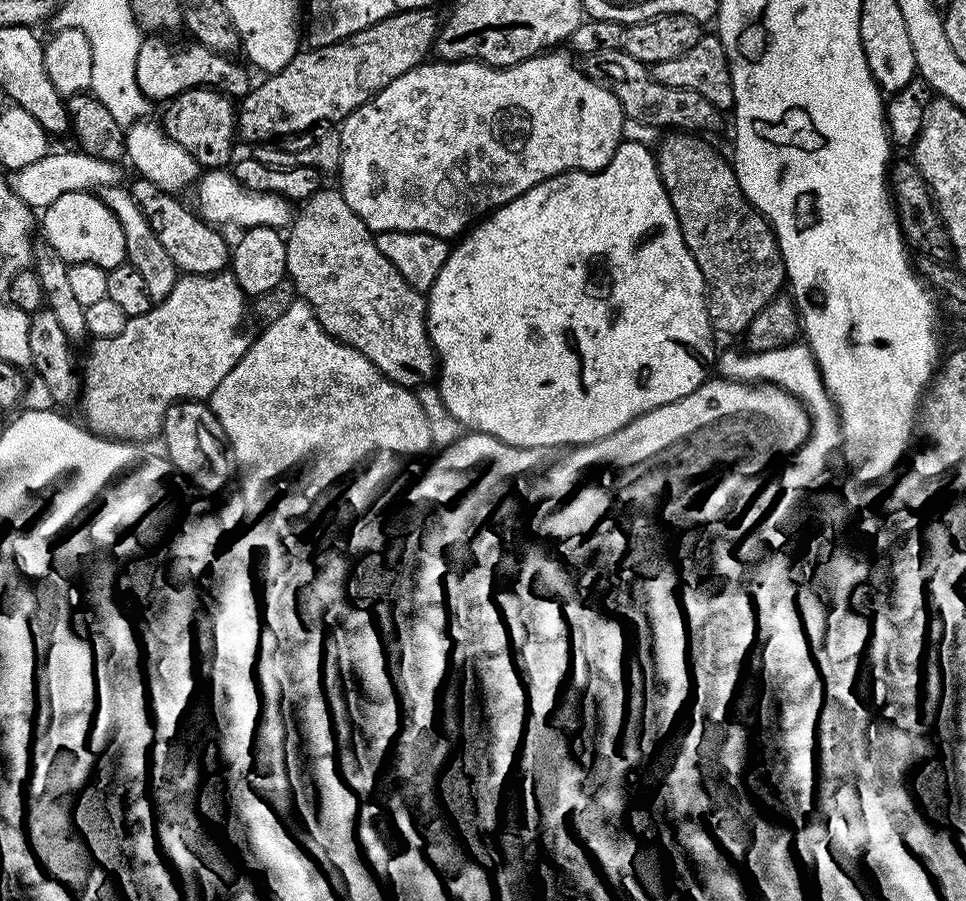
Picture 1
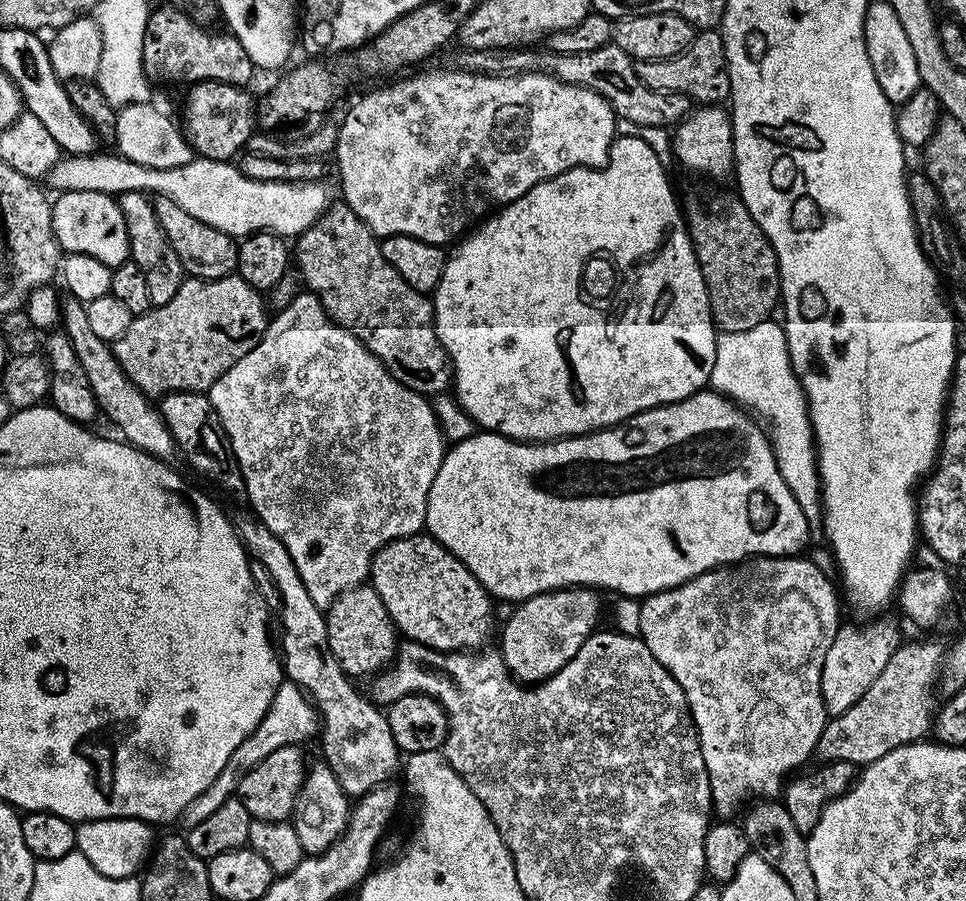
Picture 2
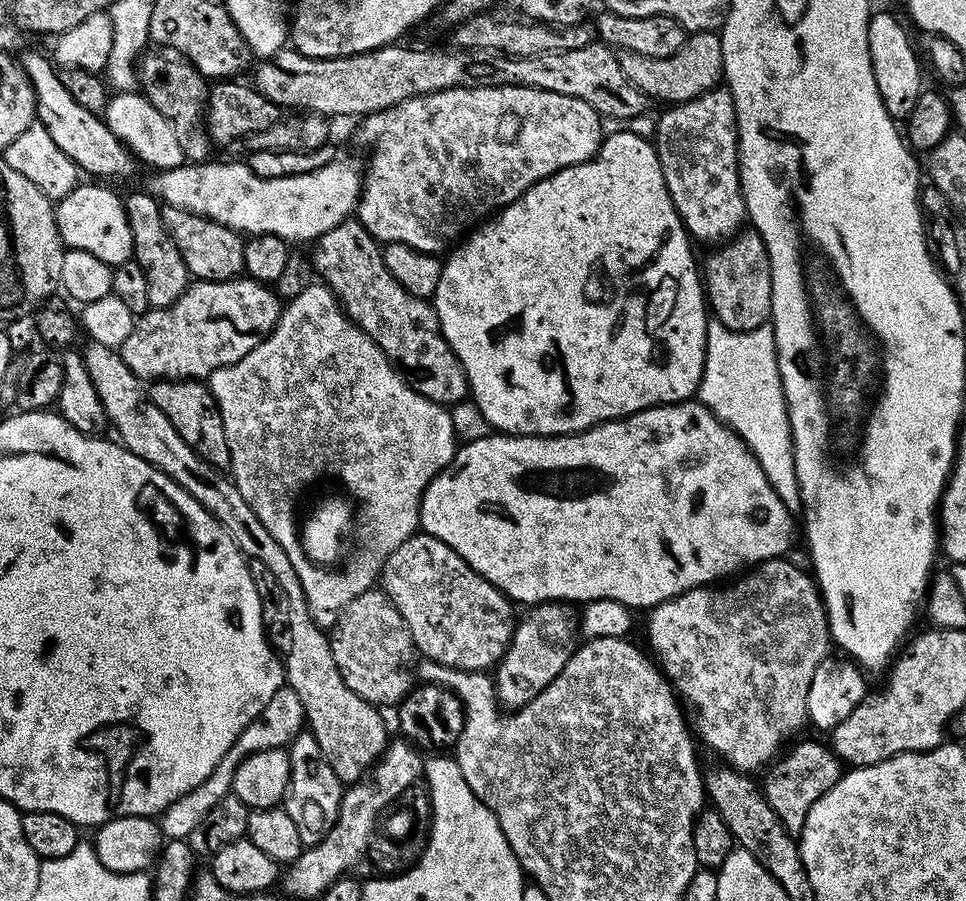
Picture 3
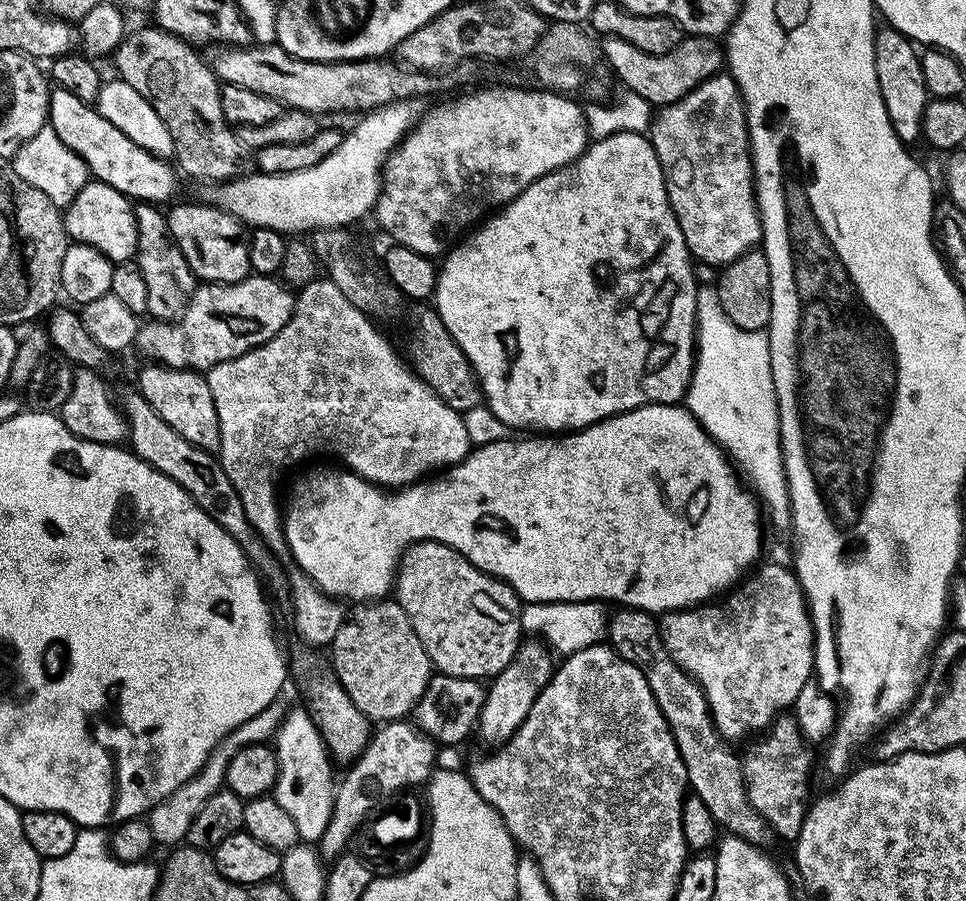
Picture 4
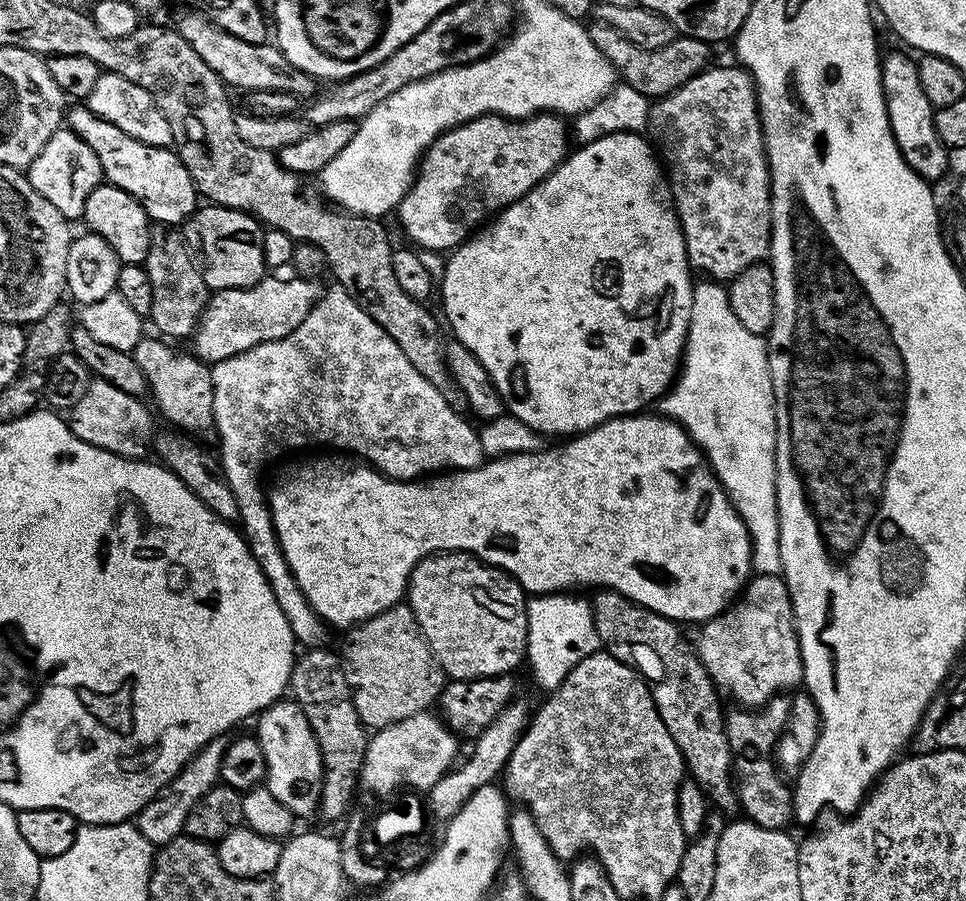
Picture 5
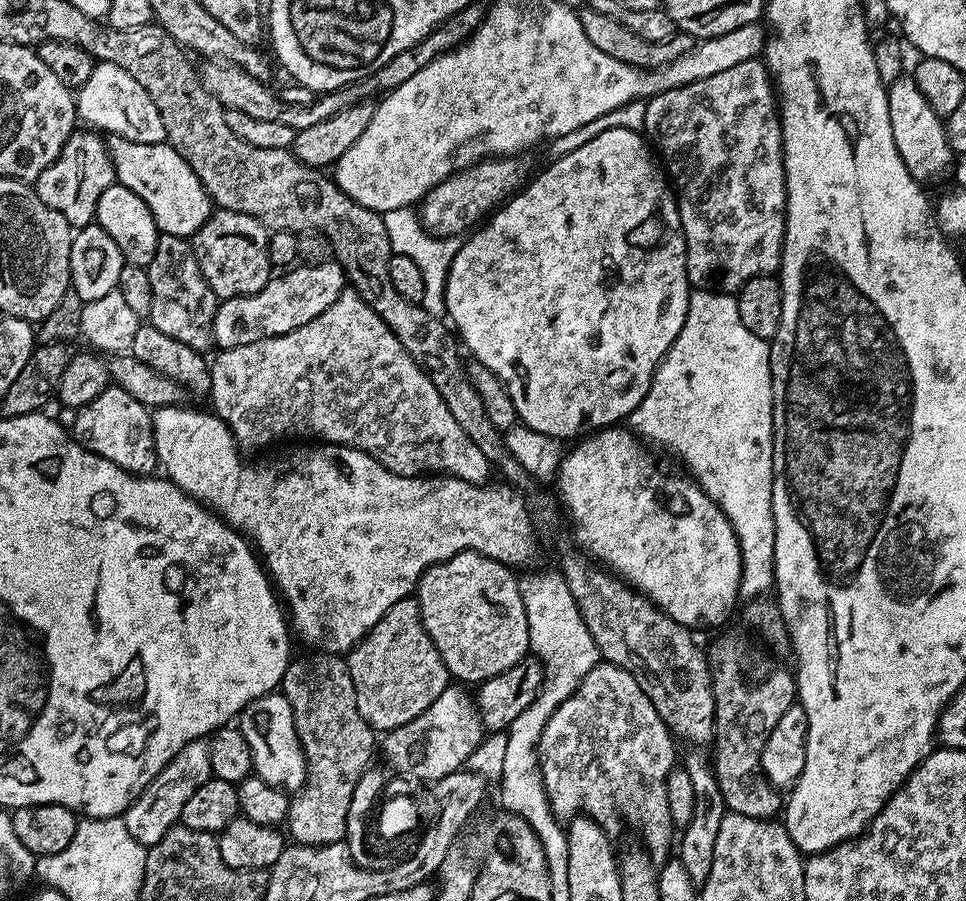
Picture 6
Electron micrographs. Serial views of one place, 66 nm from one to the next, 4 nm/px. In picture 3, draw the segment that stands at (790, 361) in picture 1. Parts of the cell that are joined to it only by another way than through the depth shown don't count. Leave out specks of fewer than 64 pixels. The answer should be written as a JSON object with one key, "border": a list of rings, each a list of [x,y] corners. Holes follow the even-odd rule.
{"border":[[[709,323],[708,353],[704,359],[704,377],[700,380],[698,399],[746,441],[774,490],[785,504],[795,505],[798,489],[792,453],[792,427],[778,370],[776,333],[771,327],[731,332],[726,326]]]}

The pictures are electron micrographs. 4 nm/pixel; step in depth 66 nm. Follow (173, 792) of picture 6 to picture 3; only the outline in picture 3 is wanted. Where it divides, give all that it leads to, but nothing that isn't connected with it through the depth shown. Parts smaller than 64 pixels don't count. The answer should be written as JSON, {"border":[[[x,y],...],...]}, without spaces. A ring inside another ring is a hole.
{"border":[[[281,686],[266,702],[266,706],[255,716],[244,729],[232,739],[228,747],[224,749],[222,758],[212,767],[212,773],[199,782],[191,785],[189,792],[184,792],[173,804],[169,803],[158,817],[158,823],[163,835],[168,840],[187,840],[190,830],[198,826],[198,822],[209,810],[214,807],[223,796],[229,795],[234,782],[234,770],[250,754],[258,754],[258,750],[270,750],[271,748],[284,748],[292,743],[292,739],[299,736],[305,727],[306,721],[302,702],[294,694],[294,690],[287,686]]]}

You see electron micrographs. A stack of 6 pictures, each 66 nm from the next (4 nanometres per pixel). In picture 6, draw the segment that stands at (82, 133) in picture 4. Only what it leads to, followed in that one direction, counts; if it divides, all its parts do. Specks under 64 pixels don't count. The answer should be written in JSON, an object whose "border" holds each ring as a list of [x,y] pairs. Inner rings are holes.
{"border":[[[109,135],[106,143],[117,181],[126,186],[126,190],[134,190],[134,194],[146,202],[161,232],[190,238],[208,221],[214,211],[212,199],[206,194],[202,182],[198,182],[198,174],[190,170],[186,158],[182,158],[171,144],[146,145],[116,135]]]}

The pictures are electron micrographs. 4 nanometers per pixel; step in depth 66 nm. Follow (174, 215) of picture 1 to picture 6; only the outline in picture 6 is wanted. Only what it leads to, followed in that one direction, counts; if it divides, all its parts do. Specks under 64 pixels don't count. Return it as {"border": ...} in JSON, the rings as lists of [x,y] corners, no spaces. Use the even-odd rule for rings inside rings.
{"border":[[[225,208],[213,211],[208,221],[190,237],[198,266],[214,294],[220,300],[249,296],[268,285],[274,267],[268,253],[269,231],[250,214],[238,214]]]}

